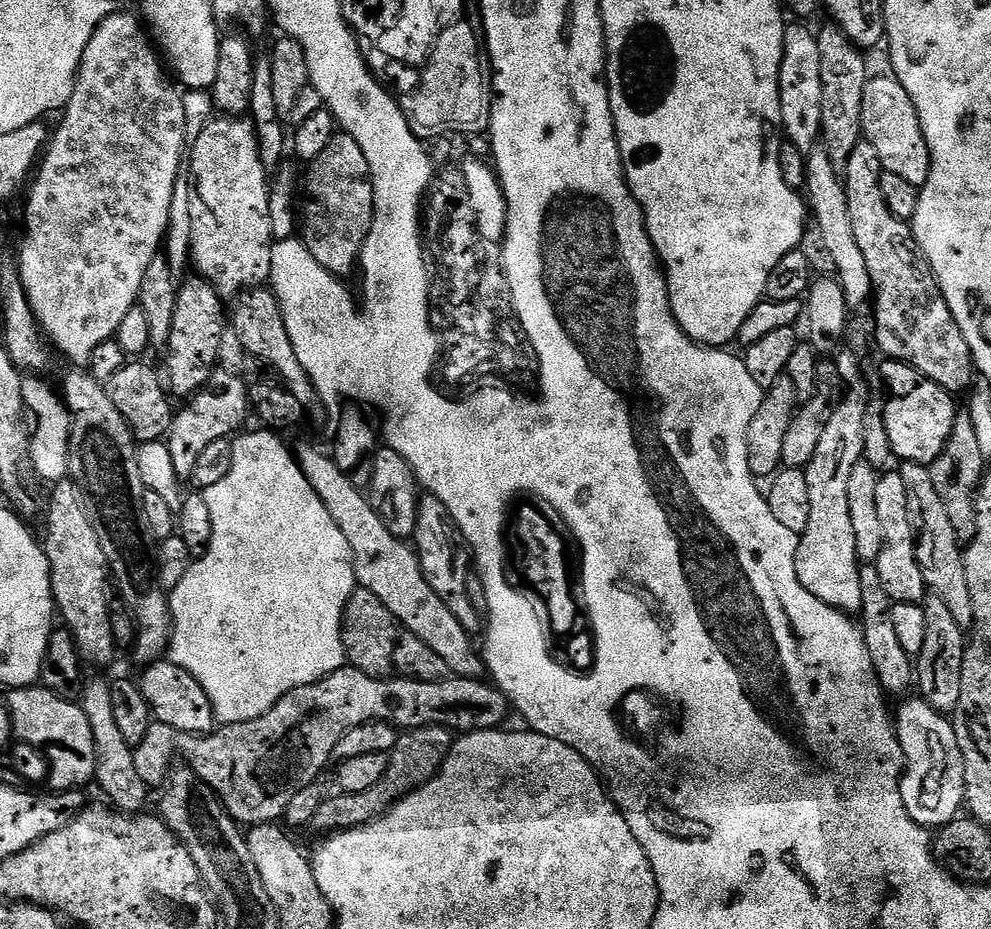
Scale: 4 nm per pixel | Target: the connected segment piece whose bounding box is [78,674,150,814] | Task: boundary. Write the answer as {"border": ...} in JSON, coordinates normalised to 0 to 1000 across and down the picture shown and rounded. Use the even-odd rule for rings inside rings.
{"border":[[[104,727],[86,731],[85,744],[79,755],[87,773],[91,773],[91,786],[95,786],[95,803],[97,804],[97,839],[96,843],[110,857],[112,869],[126,876],[137,876],[149,861],[151,845],[143,842],[139,834],[139,825],[133,804],[127,801],[119,786],[118,774],[115,773],[113,737],[105,733]]]}

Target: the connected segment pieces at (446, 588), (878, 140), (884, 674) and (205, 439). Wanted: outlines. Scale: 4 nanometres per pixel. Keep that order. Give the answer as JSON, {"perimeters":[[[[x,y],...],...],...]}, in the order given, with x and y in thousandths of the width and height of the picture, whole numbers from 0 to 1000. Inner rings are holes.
{"perimeters":[[[[428,532],[424,543],[418,547],[418,569],[420,568],[420,586],[418,593],[425,607],[428,622],[434,633],[438,635],[442,644],[452,652],[454,659],[460,663],[464,672],[468,667],[486,667],[483,656],[480,656],[472,637],[470,616],[466,611],[460,611],[458,601],[460,598],[460,581],[462,586],[462,573],[458,567],[458,561],[452,554],[450,545],[442,535]]],[[[881,81],[870,101],[871,150],[876,151],[879,163],[888,174],[891,184],[905,187],[925,202],[931,201],[936,194],[936,158],[928,142],[928,129],[925,127],[921,108],[914,101],[913,95],[903,83]]],[[[874,607],[869,610],[867,625],[870,626],[869,680],[883,719],[885,735],[893,746],[901,745],[902,748],[911,750],[913,748],[911,745],[919,736],[921,740],[922,736],[922,710],[921,707],[914,704],[914,700],[910,700],[910,691],[906,691],[906,682],[902,678],[902,665],[900,664],[902,648],[898,639],[894,639],[882,607]]],[[[219,399],[212,406],[210,413],[189,432],[191,435],[183,443],[181,441],[175,447],[168,477],[172,484],[172,493],[176,496],[178,512],[193,515],[200,493],[207,488],[210,480],[221,473],[237,470],[247,460],[245,456],[249,454],[250,448],[252,452],[251,414],[246,413],[244,406],[246,405],[237,399]]]]}

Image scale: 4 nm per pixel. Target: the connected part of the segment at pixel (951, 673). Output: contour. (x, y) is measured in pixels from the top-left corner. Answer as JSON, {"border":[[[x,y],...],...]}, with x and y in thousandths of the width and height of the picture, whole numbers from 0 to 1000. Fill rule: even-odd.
{"border":[[[937,640],[931,651],[934,661],[934,691],[930,691],[930,700],[926,707],[926,741],[927,748],[942,764],[954,769],[964,767],[971,738],[971,713],[975,696],[974,677],[963,670],[963,661],[951,644]]]}

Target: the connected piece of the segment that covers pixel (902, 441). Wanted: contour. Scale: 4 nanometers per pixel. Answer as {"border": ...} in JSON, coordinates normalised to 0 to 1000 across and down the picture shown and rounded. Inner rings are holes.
{"border":[[[893,386],[891,391],[888,405],[896,417],[896,426],[892,431],[892,450],[900,490],[908,497],[933,502],[940,499],[961,470],[967,442],[967,436],[961,432],[964,431],[962,423],[956,422],[931,405],[925,396],[909,388]]]}

